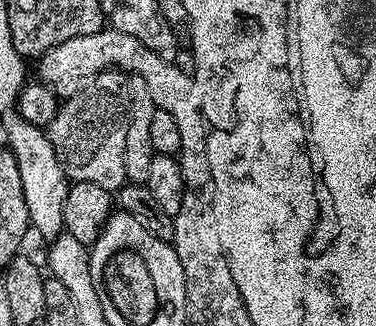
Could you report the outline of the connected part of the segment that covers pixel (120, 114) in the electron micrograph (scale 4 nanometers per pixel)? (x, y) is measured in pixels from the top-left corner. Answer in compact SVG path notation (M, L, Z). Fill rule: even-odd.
M106 70L83 89L66 99L58 107L55 119L46 127L47 139L53 144L53 152L61 164L64 175L71 182L101 184L101 188L117 192L127 182L125 172L125 132L129 132L127 115L131 109L131 89L127 83L128 75L122 70Z

